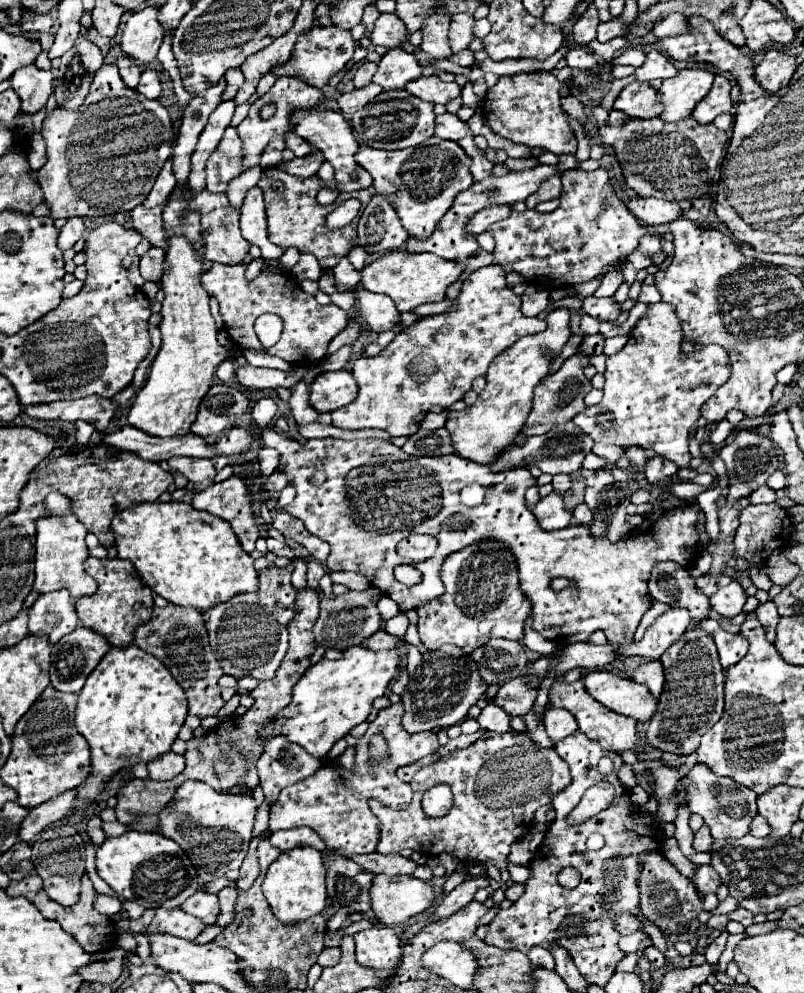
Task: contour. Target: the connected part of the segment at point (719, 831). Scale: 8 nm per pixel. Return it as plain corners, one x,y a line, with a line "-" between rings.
699,762
679,780
679,784
683,786
687,808
703,816
703,820
711,828
713,838
741,838
749,832
749,822
757,814
757,794
751,792
747,786
739,786
729,776
717,776
711,768
707,768
707,764

